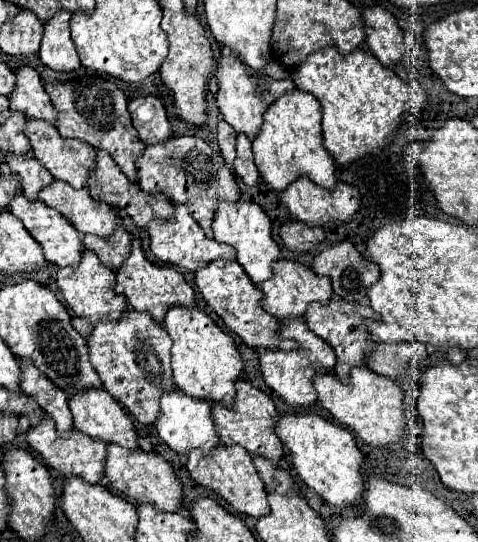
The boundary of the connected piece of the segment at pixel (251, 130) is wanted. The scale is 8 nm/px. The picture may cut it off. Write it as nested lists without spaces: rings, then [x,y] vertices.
[[[222,49],[222,55],[216,63],[214,77],[218,79],[216,105],[218,105],[220,113],[224,115],[226,123],[230,123],[234,127],[236,133],[246,133],[250,139],[254,139],[258,135],[258,129],[262,125],[262,113],[266,111],[266,107],[274,99],[284,95],[286,91],[294,89],[292,79],[274,81],[272,77],[266,77],[264,73],[252,73],[252,83],[250,83],[250,67],[246,67],[242,63],[242,59],[230,49]]]

